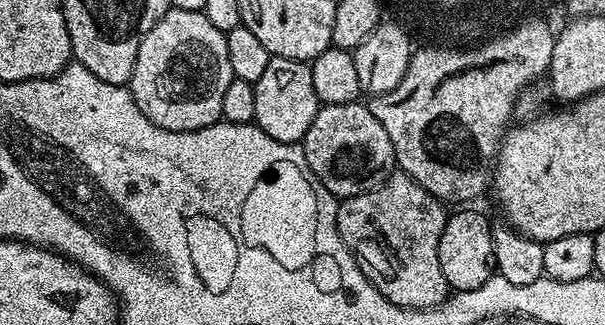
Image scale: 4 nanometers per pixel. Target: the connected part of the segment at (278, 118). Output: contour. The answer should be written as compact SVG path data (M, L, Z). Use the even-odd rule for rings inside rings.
M273 57L265 73L261 73L261 81L254 83L257 97L257 113L255 126L260 127L273 141L282 143L299 143L309 133L309 125L313 125L313 117L317 117L320 109L319 98L313 89L313 73L310 66L302 59L286 59Z

